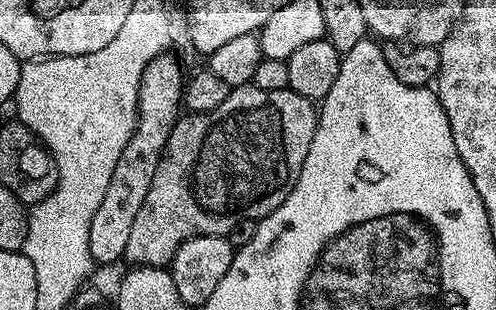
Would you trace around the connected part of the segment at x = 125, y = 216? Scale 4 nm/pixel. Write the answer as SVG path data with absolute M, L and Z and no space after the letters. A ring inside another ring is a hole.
M163 54L149 64L141 79L141 89L137 95L137 131L123 146L123 154L119 154L119 162L115 162L115 170L111 174L111 182L107 182L107 194L103 194L103 202L99 202L99 210L95 210L95 218L91 218L91 230L87 234L87 246L94 265L113 264L124 257L127 250L127 237L131 235L131 222L135 222L135 214L139 214L139 206L143 206L143 198L147 198L147 190L151 190L151 178L155 178L155 166L159 166L161 155L165 149L167 138L176 126L183 112L183 75L173 54Z

